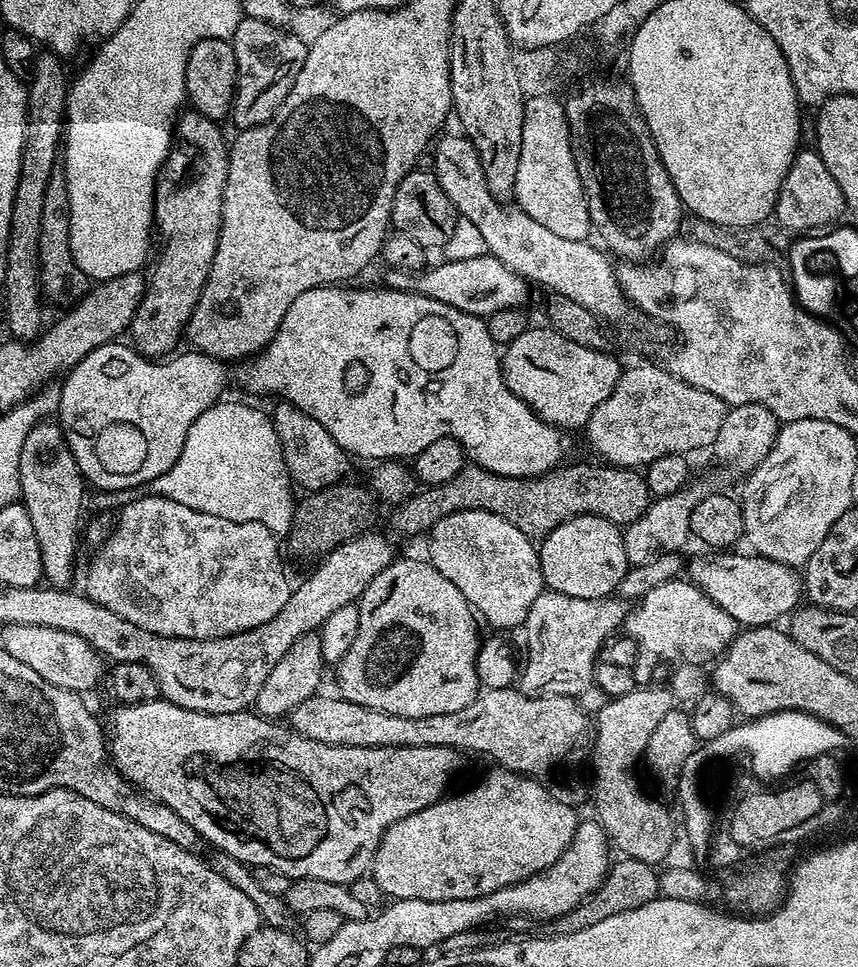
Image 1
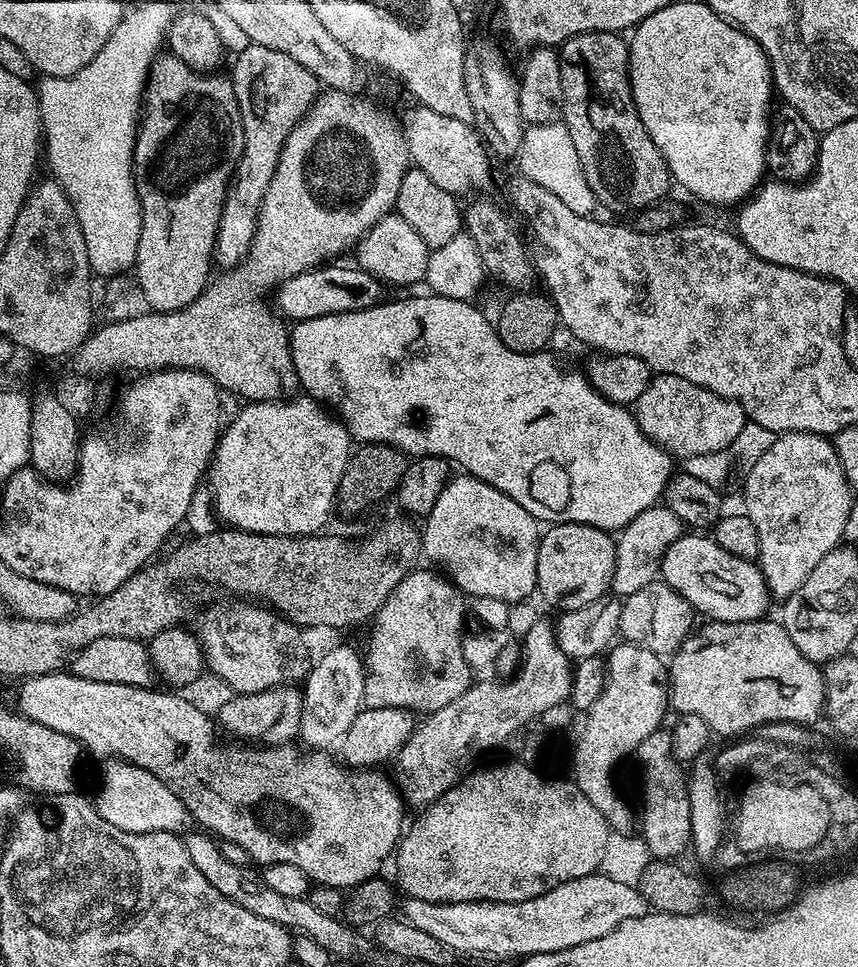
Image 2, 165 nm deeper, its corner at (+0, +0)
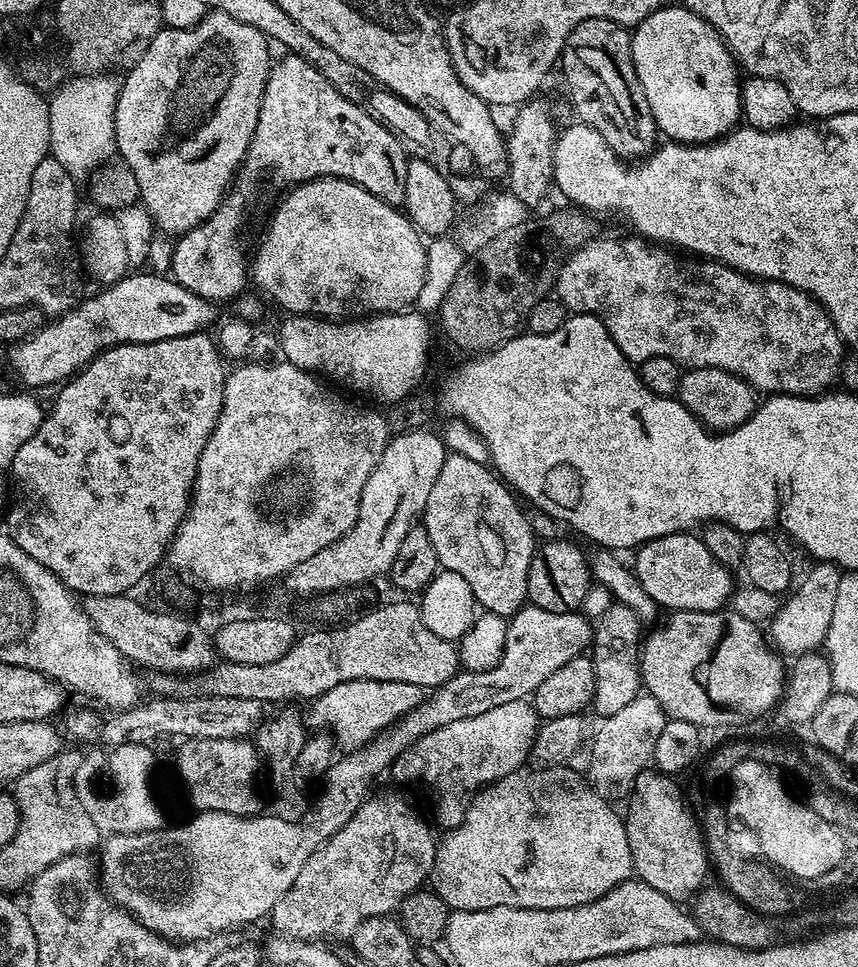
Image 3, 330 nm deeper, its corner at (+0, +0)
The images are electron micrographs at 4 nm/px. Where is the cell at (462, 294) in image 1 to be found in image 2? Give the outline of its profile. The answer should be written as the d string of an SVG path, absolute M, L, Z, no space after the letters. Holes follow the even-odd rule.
M328 262L309 272L294 274L286 282L282 282L274 292L274 308L285 321L295 322L322 318L326 314L342 314L372 308L385 299L385 285L374 274L366 269L353 266L351 263ZM352 267L352 268L351 268ZM276 296L276 304L275 304Z

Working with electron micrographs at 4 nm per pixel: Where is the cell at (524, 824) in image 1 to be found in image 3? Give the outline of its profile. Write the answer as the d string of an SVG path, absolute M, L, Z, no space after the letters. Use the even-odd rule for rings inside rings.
M525 766L517 772L506 774L506 778L495 780L493 784L485 784L479 792L469 799L464 809L464 820L456 828L449 828L443 833L436 849L436 861L432 867L430 877L431 887L446 902L449 909L458 912L473 912L487 908L533 908L534 910L562 910L582 906L586 902L594 902L602 898L614 886L624 880L631 880L634 876L632 855L630 854L630 838L626 838L624 817L615 812L609 801L603 800L591 786L589 786L576 772L571 772L568 766Z

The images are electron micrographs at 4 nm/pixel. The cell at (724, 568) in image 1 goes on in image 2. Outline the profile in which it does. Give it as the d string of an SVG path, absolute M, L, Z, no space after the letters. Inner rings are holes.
M708 534L680 536L662 558L659 579L682 594L682 598L690 602L693 613L700 615L701 612L709 621L750 622L767 613L764 611L768 608L770 593L759 563L722 550Z

